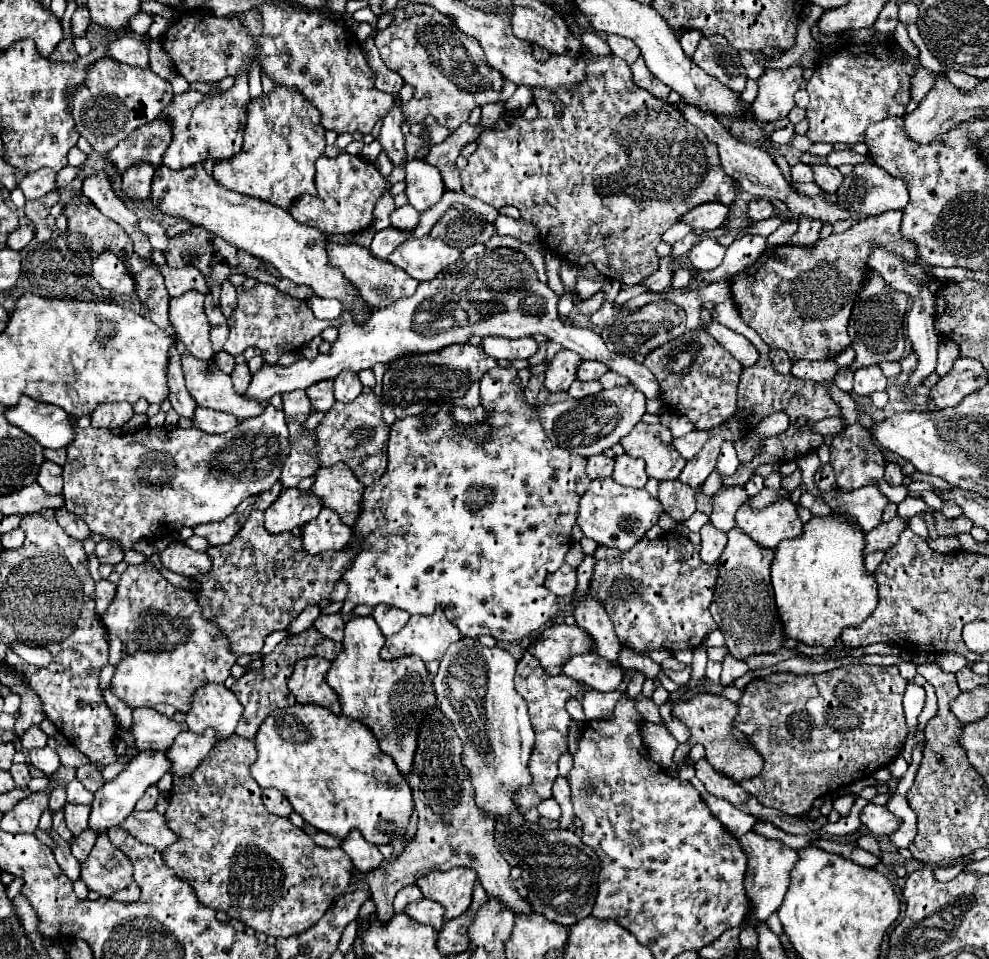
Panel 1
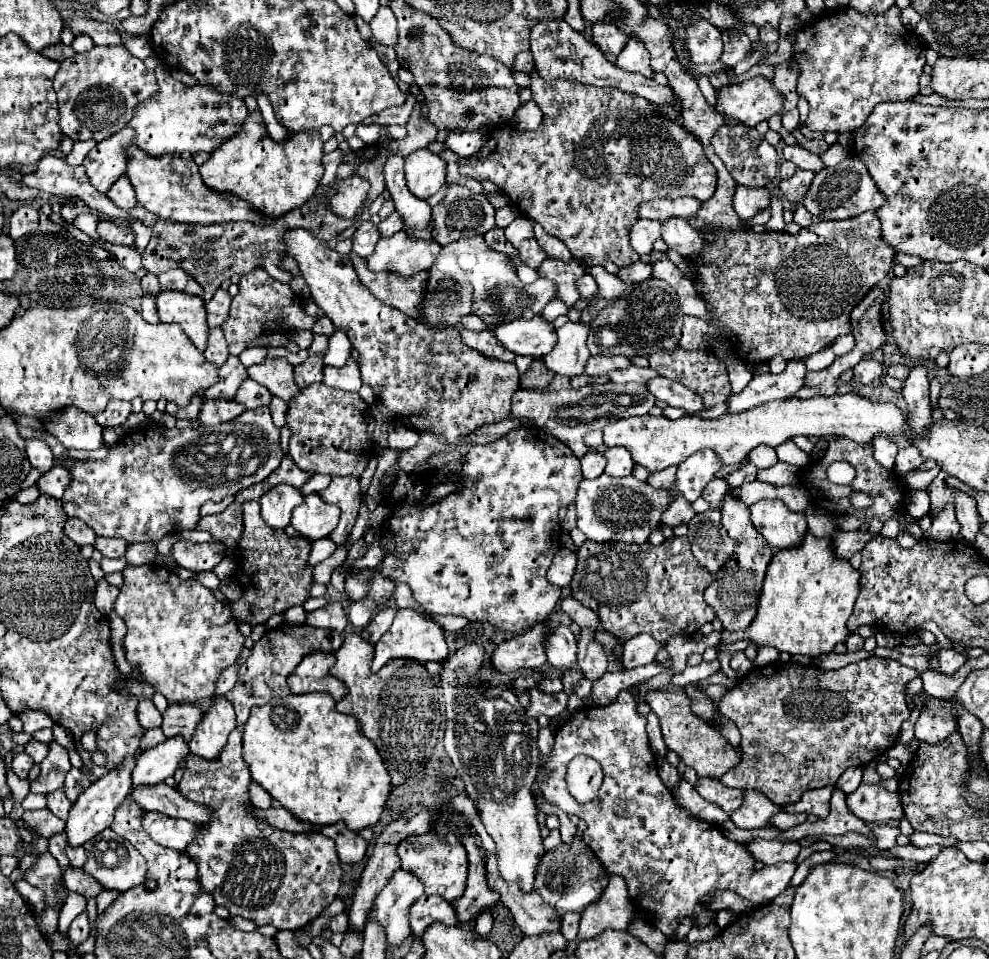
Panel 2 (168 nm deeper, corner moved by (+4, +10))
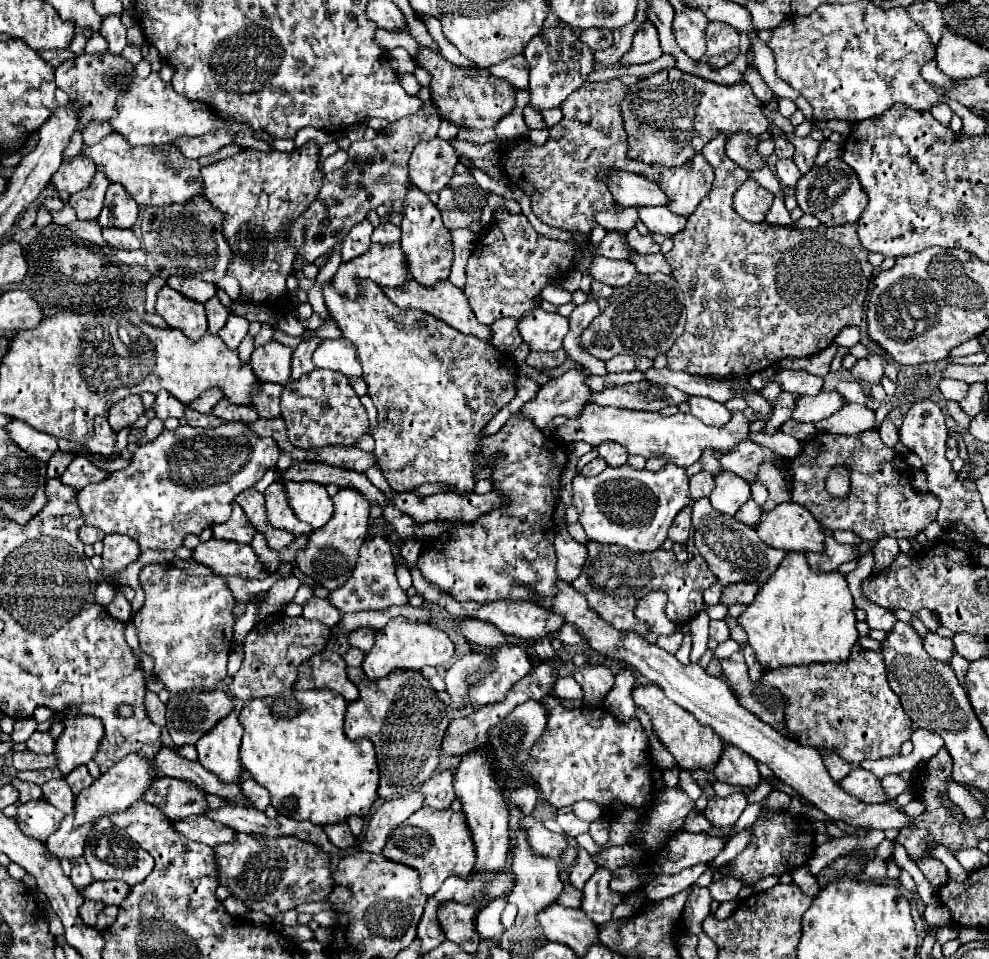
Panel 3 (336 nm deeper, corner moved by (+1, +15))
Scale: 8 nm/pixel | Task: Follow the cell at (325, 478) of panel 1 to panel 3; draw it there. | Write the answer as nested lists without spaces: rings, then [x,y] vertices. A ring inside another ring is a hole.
[[[340,489],[332,497],[332,501],[334,501],[332,519],[322,529],[314,529],[308,535],[306,547],[296,553],[298,569],[304,575],[316,579],[328,591],[338,589],[352,575],[352,569],[358,563],[358,549],[362,547],[368,535],[368,517],[370,517],[368,501],[364,501],[360,493],[352,493],[352,489]]]

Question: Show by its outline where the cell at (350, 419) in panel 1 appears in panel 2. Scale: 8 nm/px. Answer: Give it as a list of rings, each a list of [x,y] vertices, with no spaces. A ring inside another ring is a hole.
[[[313,384],[309,390],[299,390],[297,398],[289,402],[287,424],[291,428],[289,456],[301,470],[361,478],[372,455],[375,420],[357,392],[345,392],[325,384]]]

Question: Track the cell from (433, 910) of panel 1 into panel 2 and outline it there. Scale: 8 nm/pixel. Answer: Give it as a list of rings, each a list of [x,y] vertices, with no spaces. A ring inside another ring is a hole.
[[[421,896],[409,908],[409,924],[411,924],[413,934],[421,936],[421,930],[425,926],[429,926],[431,922],[457,924],[453,906],[449,902],[445,902],[441,896]]]

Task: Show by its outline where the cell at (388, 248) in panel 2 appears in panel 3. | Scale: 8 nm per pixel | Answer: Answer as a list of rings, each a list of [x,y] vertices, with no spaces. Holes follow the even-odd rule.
[[[400,243],[370,245],[364,255],[342,263],[332,277],[332,287],[348,299],[358,299],[362,279],[370,279],[380,287],[404,285],[404,251]]]

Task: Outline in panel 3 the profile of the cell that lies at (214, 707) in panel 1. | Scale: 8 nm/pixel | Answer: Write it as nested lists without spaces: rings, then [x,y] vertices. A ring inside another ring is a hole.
[[[230,713],[216,729],[196,743],[200,765],[214,773],[222,783],[240,783],[240,739],[240,721],[236,713]]]

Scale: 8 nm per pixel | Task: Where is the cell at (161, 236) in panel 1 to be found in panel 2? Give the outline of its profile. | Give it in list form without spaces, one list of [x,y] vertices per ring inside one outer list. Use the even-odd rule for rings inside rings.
[[[45,156],[41,158],[37,170],[23,174],[21,182],[29,188],[37,188],[41,192],[57,194],[57,196],[75,196],[81,198],[87,206],[91,206],[97,212],[117,216],[127,222],[139,222],[129,212],[121,210],[105,194],[101,194],[97,188],[91,186],[85,168],[83,166],[67,166],[65,160],[57,156]]]

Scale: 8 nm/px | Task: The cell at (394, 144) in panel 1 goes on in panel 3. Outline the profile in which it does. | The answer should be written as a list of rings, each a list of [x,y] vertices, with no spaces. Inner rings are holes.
[[[414,185],[408,189],[402,213],[404,213],[402,227],[400,227],[402,229],[402,249],[410,261],[410,271],[420,285],[432,289],[438,281],[450,275],[450,265],[452,265],[450,231],[444,227],[436,205],[428,199],[426,193],[420,193],[420,189],[416,189]]]

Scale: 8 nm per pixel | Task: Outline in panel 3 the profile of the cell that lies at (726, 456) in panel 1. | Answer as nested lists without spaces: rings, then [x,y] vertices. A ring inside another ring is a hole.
[[[630,465],[606,467],[596,477],[574,477],[572,505],[578,509],[578,521],[588,541],[620,545],[630,551],[654,551],[666,541],[674,517],[690,503],[688,477],[676,465],[664,465],[660,471],[636,471]]]

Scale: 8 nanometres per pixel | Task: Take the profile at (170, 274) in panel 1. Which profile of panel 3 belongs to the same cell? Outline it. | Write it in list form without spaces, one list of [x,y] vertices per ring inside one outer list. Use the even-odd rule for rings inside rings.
[[[170,277],[168,285],[198,303],[206,303],[208,299],[212,299],[216,295],[216,285],[212,285],[200,277]]]

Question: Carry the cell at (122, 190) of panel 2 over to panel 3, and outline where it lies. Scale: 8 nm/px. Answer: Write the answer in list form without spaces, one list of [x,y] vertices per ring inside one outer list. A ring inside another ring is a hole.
[[[112,183],[106,191],[106,201],[104,201],[104,209],[98,217],[98,225],[100,227],[118,227],[118,229],[128,229],[136,223],[138,217],[138,205],[136,201],[132,201],[132,197],[128,197],[126,189],[122,185]]]

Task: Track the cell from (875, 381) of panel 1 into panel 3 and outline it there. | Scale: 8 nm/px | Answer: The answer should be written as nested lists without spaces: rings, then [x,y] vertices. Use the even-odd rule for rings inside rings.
[[[868,355],[864,359],[858,359],[856,365],[850,369],[850,375],[854,381],[860,383],[880,383],[884,377],[884,367],[886,367],[886,359],[880,355]]]

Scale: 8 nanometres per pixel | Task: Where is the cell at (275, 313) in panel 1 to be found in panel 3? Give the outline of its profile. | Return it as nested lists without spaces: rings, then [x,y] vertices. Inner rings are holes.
[[[308,143],[292,153],[246,149],[200,169],[202,195],[224,215],[222,233],[232,249],[228,275],[238,279],[242,295],[252,297],[252,303],[273,299],[275,305],[284,295],[284,307],[288,306],[286,277],[296,257],[296,249],[288,243],[288,231],[290,223],[308,209],[320,191],[322,173],[318,161],[318,145]]]

